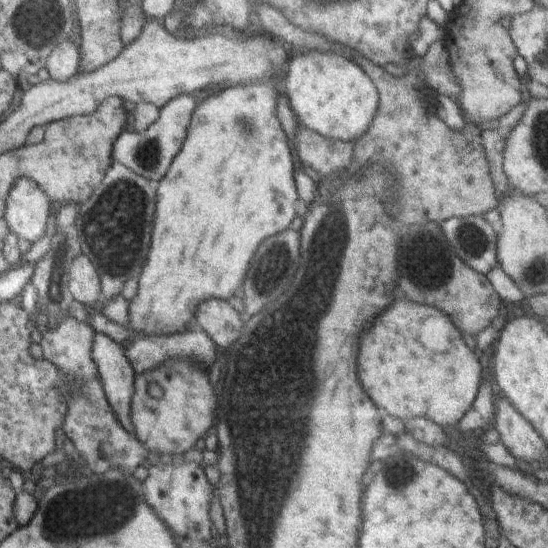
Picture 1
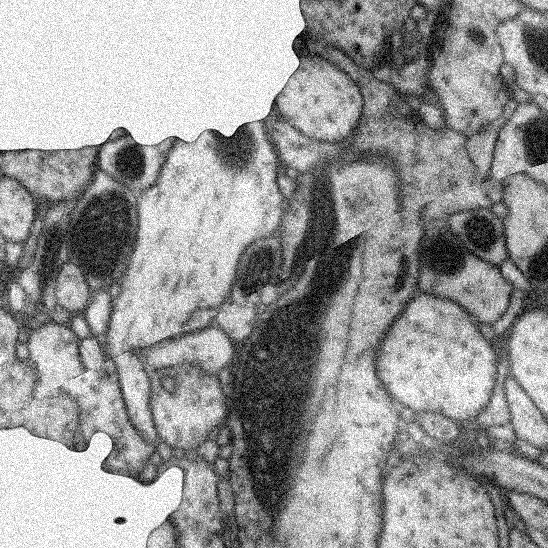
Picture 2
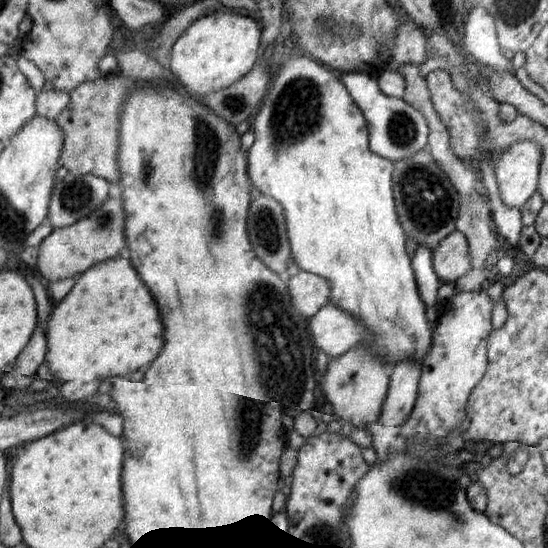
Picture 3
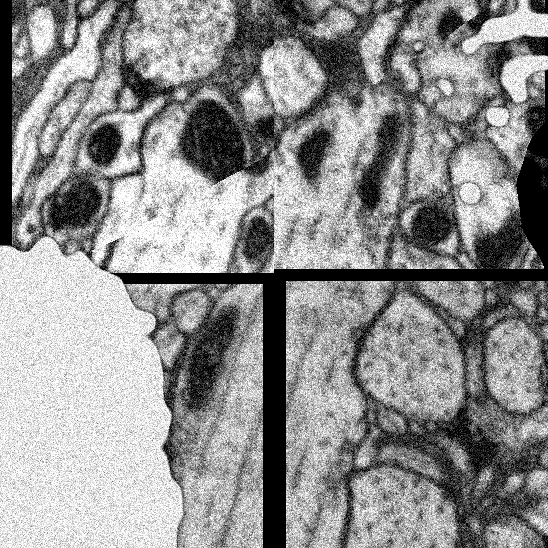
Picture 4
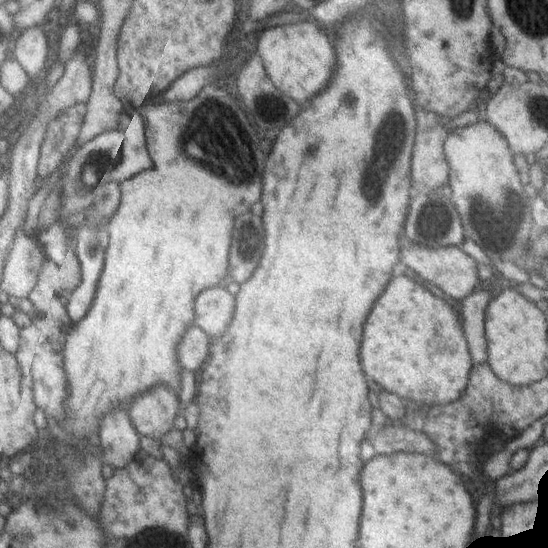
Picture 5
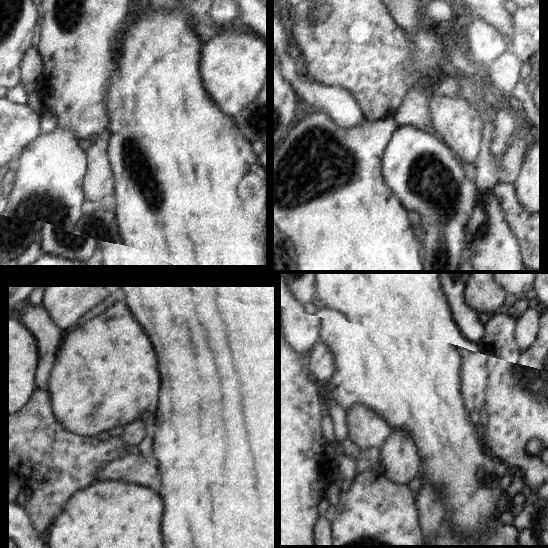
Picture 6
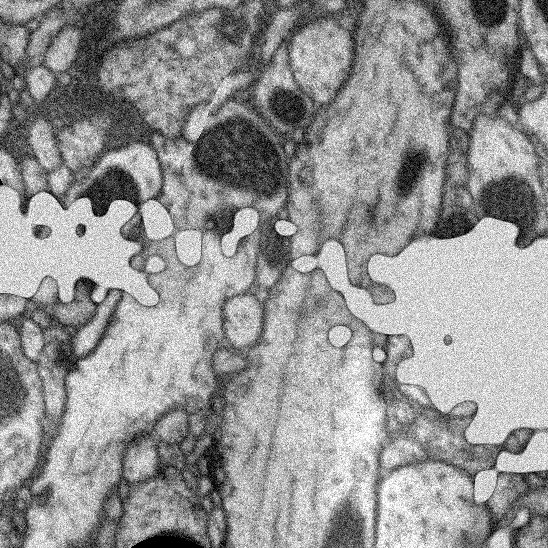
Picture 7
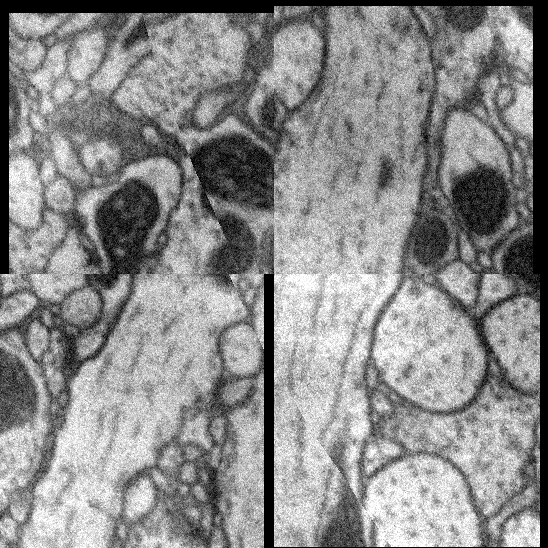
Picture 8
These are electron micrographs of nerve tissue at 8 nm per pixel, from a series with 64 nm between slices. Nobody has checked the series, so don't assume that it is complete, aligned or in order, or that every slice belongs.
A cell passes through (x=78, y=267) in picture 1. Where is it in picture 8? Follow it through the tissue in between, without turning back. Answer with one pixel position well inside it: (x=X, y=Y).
(x=83, y=308)

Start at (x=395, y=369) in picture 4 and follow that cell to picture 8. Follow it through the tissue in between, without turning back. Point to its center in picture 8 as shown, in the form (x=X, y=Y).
(x=428, y=352)

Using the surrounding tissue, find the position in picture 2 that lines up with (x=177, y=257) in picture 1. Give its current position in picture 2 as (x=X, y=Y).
(x=164, y=263)

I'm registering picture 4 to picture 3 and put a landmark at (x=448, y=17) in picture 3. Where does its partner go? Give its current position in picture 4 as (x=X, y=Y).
(x=75, y=24)

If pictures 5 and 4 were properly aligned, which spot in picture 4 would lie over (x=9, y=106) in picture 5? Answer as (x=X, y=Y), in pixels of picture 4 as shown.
(x=16, y=77)

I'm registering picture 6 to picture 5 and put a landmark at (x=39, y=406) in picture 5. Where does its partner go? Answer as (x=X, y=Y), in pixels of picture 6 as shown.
(x=480, y=416)

